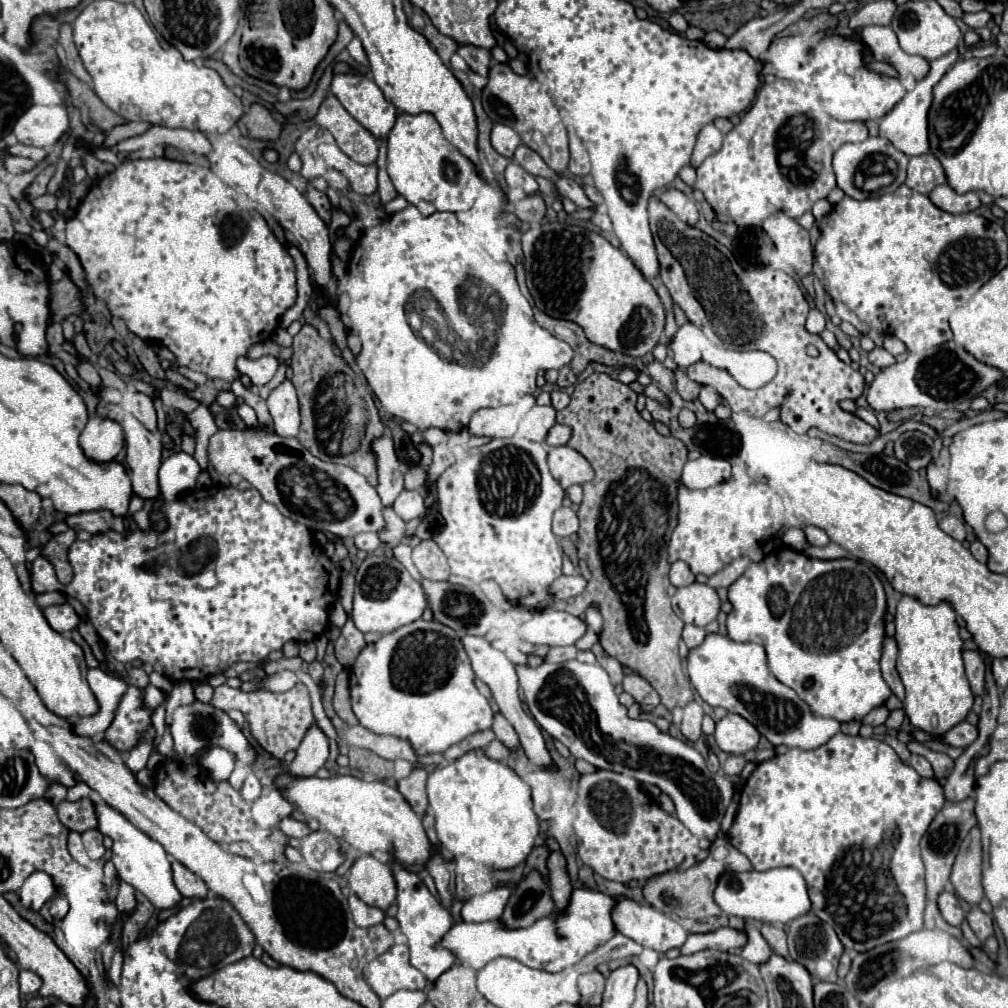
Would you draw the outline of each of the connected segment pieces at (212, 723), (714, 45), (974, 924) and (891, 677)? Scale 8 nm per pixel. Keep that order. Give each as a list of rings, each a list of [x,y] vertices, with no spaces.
[[[200,701],[188,705],[188,707],[180,707],[176,713],[174,713],[174,719],[170,723],[170,731],[172,731],[172,737],[174,737],[174,745],[176,745],[176,751],[180,755],[196,755],[202,747],[206,745],[216,745],[216,747],[224,747],[228,749],[234,757],[236,757],[236,765],[250,765],[256,757],[254,749],[250,747],[250,743],[246,741],[244,733],[240,731],[240,727],[222,711],[214,709],[212,705],[204,705]]]
[[[712,31],[712,33],[706,33],[704,43],[706,43],[710,49],[722,49],[722,47],[724,47],[724,43],[726,43],[726,37],[724,37],[722,33]]]
[[[972,907],[972,909],[966,913],[966,921],[970,923],[972,931],[976,933],[976,937],[978,937],[982,943],[986,941],[986,937],[990,937],[990,935],[994,933],[990,915],[986,915],[984,911],[980,911],[978,907]]]
[[[886,637],[882,645],[882,657],[880,657],[880,667],[882,667],[882,677],[892,689],[892,693],[902,701],[904,699],[904,685],[896,673],[896,641],[894,637]]]

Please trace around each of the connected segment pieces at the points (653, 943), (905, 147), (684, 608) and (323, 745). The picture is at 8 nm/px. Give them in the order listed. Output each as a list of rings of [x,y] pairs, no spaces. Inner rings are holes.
[[[616,895],[614,899],[616,899],[616,903],[612,907],[612,923],[614,923],[616,931],[630,937],[638,945],[650,947],[658,953],[666,953],[672,947],[682,947],[682,943],[686,941],[688,933],[684,931],[684,927],[678,921],[666,917],[664,913],[652,909],[652,905],[648,905],[646,901],[634,901],[634,899],[628,899],[624,895]]]
[[[954,49],[952,53],[948,53],[948,55],[944,55],[944,57],[936,59],[936,61],[932,61],[932,63],[930,63],[930,73],[928,73],[922,81],[918,81],[918,83],[916,83],[914,77],[904,77],[904,79],[898,77],[907,93],[904,95],[904,99],[902,99],[900,103],[896,103],[896,107],[894,107],[890,113],[886,113],[886,115],[880,119],[880,137],[886,137],[886,139],[890,141],[890,145],[892,145],[892,149],[896,149],[898,153],[902,153],[900,159],[894,157],[894,155],[886,156],[895,160],[898,166],[897,173],[900,173],[900,171],[906,173],[906,179],[908,179],[908,163],[910,163],[910,159],[912,159],[914,155],[932,153],[930,151],[930,145],[928,145],[930,127],[928,109],[930,109],[930,103],[932,103],[934,85],[936,85],[936,83],[942,79],[942,75],[944,75],[944,73],[946,73],[954,63],[956,63],[956,59],[958,59],[958,51]],[[898,149],[900,149],[900,151]],[[906,159],[908,159],[908,163],[904,163],[904,169],[900,169],[900,167],[902,167],[900,161],[906,161]]]
[[[692,583],[688,587],[680,587],[674,597],[674,605],[684,623],[692,623],[698,627],[706,627],[720,613],[718,593],[702,583]]]
[[[314,723],[306,731],[300,747],[296,749],[296,757],[288,765],[288,773],[294,777],[312,777],[320,767],[324,767],[326,759],[328,759],[328,737]]]

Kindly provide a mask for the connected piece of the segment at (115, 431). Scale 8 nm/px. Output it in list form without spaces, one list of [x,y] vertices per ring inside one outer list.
[[[100,415],[92,417],[80,435],[80,447],[90,459],[98,463],[112,461],[120,453],[122,443],[124,443],[122,425],[114,419]]]

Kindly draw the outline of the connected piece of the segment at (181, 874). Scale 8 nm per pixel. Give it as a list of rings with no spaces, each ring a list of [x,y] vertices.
[[[172,861],[172,875],[174,875],[174,885],[184,897],[198,897],[204,899],[208,895],[206,883],[196,877],[192,871],[188,871],[182,863]]]

